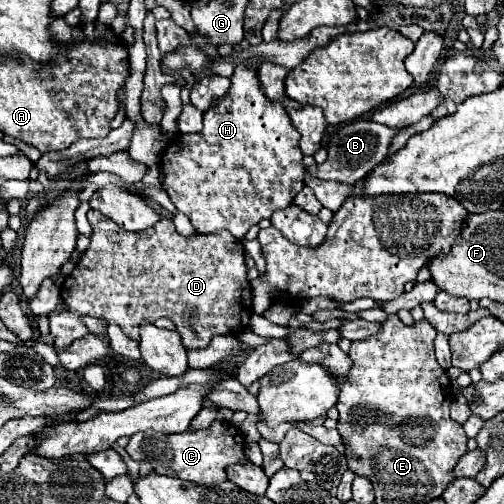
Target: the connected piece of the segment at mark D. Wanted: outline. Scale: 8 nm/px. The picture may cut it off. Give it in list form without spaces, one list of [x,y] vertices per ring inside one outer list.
[[[89,210],[87,218],[93,228],[91,244],[77,262],[73,274],[67,276],[61,286],[61,298],[65,308],[49,316],[49,330],[55,338],[57,350],[63,350],[73,340],[87,336],[87,326],[83,324],[85,316],[115,322],[133,340],[137,340],[137,330],[143,322],[155,322],[157,318],[165,316],[175,324],[187,350],[207,348],[211,338],[217,334],[239,334],[245,330],[251,318],[251,284],[247,280],[245,248],[233,234],[221,230],[215,234],[185,238],[175,230],[171,218],[161,218],[155,226],[143,232],[127,232],[111,218],[95,210]]]

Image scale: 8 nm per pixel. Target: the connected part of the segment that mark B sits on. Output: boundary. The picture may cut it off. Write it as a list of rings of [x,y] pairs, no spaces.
[[[363,118],[349,122],[333,132],[327,144],[327,152],[329,152],[327,162],[319,166],[311,166],[309,172],[321,180],[337,180],[341,184],[355,184],[357,180],[365,178],[387,156],[389,146],[399,132],[401,130],[391,130],[391,126],[383,126],[379,122],[371,122]]]

